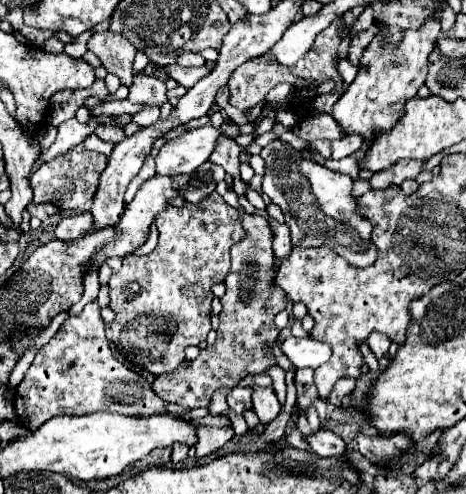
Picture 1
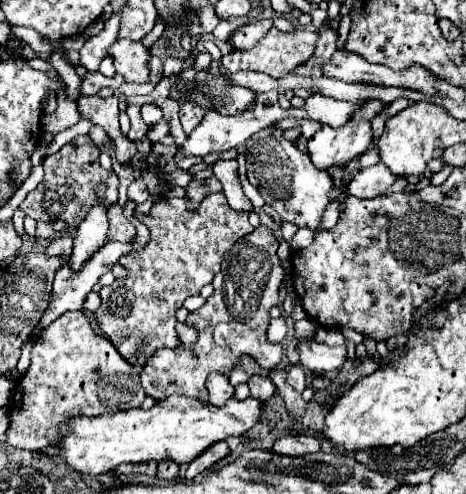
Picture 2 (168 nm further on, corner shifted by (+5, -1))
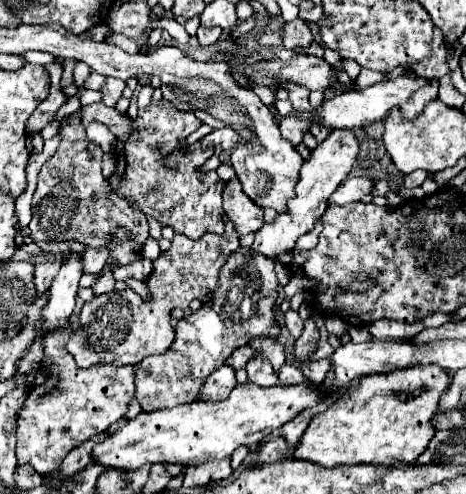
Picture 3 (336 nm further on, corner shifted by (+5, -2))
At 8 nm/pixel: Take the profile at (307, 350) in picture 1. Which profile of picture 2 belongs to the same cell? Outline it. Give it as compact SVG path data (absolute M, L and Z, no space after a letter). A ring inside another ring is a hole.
M308 342L298 348L300 352L300 366L308 368L310 372L334 372L342 368L342 364L348 360L346 346L326 346Z

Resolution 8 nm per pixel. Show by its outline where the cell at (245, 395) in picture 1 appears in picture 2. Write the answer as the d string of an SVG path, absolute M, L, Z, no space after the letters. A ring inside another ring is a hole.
M210 374L206 380L206 388L208 388L208 400L210 404L222 404L228 398L234 396L234 386L228 382L228 376L224 374Z

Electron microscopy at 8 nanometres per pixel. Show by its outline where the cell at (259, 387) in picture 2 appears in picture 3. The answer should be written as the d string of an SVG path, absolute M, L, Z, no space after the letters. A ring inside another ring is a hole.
M260 355L250 359L246 371L248 371L248 379L258 387L274 387L278 383L278 375L272 371L272 365Z

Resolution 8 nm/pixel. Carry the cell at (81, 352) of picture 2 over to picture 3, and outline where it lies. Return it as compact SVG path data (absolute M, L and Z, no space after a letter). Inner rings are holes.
M68 321L66 329L50 333L46 337L44 357L50 359L48 377L42 385L32 385L24 401L22 413L18 413L18 463L30 463L40 475L46 475L58 467L58 461L78 447L82 441L104 433L110 425L118 423L134 399L134 367L116 365L90 365L90 369L78 369L74 357L66 353L66 343L74 335L74 325Z

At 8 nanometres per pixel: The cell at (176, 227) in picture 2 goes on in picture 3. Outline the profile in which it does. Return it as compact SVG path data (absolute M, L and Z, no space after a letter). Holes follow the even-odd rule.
M226 215L224 221L226 233L222 233L222 237L206 233L202 239L194 241L190 237L182 237L180 233L174 235L172 247L168 251L162 251L160 257L154 259L154 269L146 279L146 283L150 283L152 301L144 301L132 289L124 289L98 295L90 303L84 303L78 331L66 345L66 349L76 359L76 365L138 365L148 355L164 353L174 341L170 311L178 307L187 308L194 297L208 297L208 293L216 287L220 267L226 263L230 253L240 249L240 235L236 233L234 223Z

